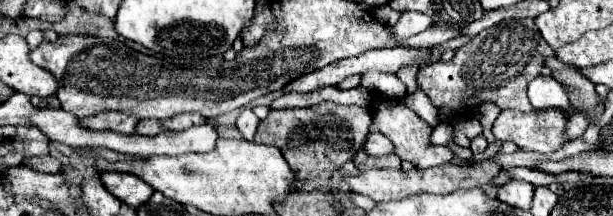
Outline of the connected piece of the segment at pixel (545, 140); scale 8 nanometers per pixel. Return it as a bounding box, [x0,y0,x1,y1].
[492,110,566,154]

